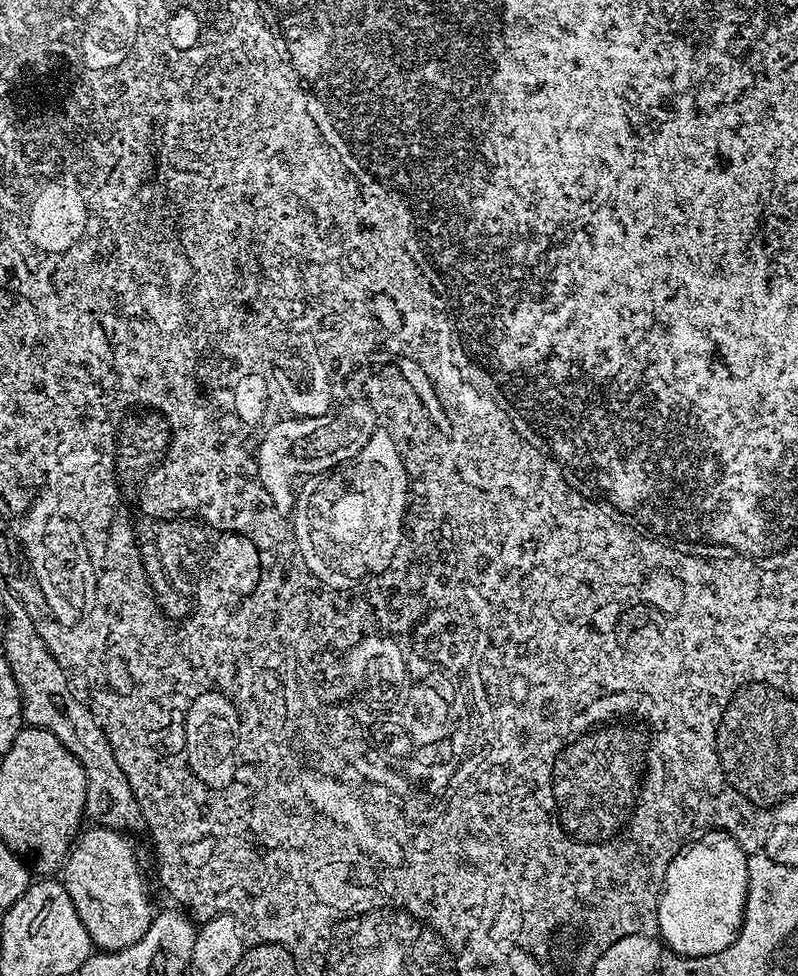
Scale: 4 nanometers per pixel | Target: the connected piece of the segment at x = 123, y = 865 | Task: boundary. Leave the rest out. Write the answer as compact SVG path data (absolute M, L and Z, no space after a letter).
M88 826L81 831L76 837L76 843L68 851L68 859L62 865L62 883L64 889L70 894L70 902L74 902L74 910L78 910L78 918L82 918L82 926L86 926L86 934L92 939L93 945L102 952L117 952L126 946L134 946L134 942L138 942L138 938L142 934L146 934L146 930L152 924L154 915L154 907L148 901L148 884L144 881L144 872L140 869L140 864L136 861L136 848L131 844L129 837L123 832L115 832L112 828L102 828L99 826Z

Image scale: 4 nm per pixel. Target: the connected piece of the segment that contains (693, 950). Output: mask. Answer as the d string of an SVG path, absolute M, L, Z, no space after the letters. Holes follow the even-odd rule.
M712 828L698 840L685 845L672 859L661 883L658 922L682 920L688 924L670 924L670 934L658 934L663 945L673 954L684 957L706 957L720 953L737 940L737 934L722 936L718 922L708 920L739 920L744 922L745 902L748 900L751 867L749 855L741 843L728 832ZM700 920L700 922L696 922ZM680 930L680 934L676 934ZM682 930L698 930L694 936Z

